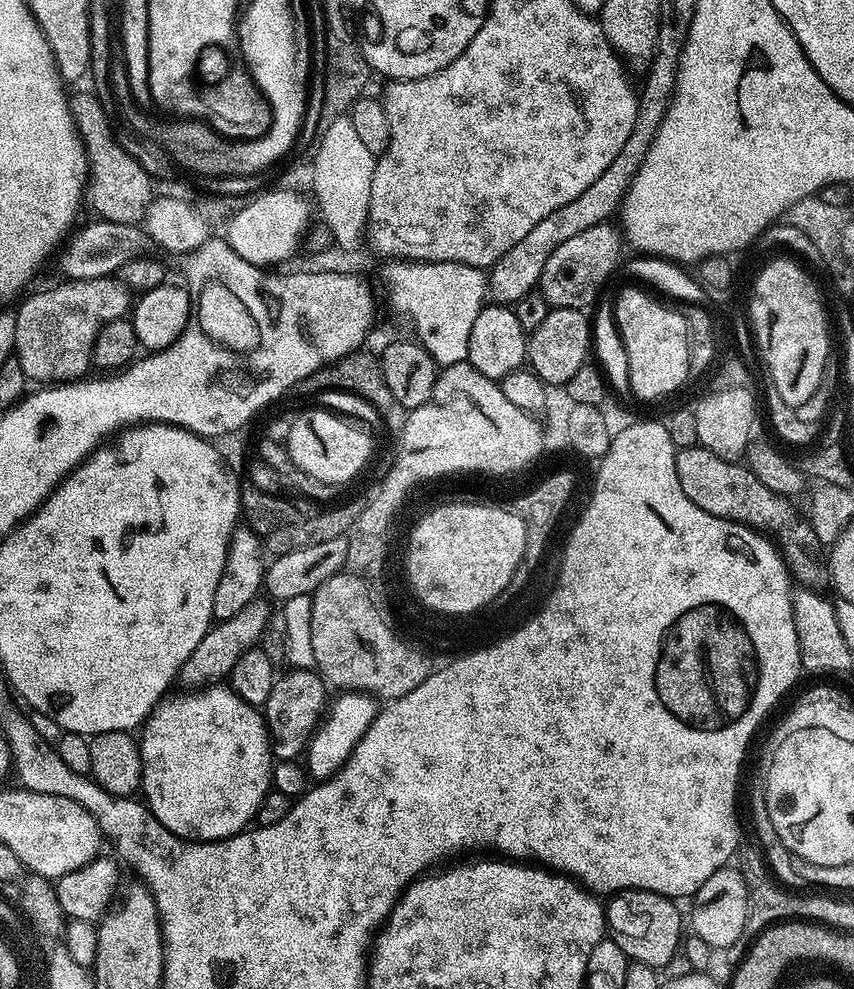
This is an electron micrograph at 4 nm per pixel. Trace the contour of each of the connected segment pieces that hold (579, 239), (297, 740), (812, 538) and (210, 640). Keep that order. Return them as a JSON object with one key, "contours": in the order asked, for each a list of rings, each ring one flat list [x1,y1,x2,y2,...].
{"contours":[[[605,222,595,224,586,230,582,230,582,234,574,234,574,238,566,238,566,242,562,242,558,246,558,250,554,250,554,254,550,254,550,262,546,262,546,270,542,270,540,275,540,283,538,290,548,299,552,308,578,308,588,310,588,307,596,300,596,295,600,292,600,287,608,280,608,275,616,268,616,263,620,260,620,240,622,244,622,236,619,231,612,229,611,223]],[[288,670,285,676,284,673,277,675,270,698,266,698,262,705,264,723,268,725,268,738,276,760,296,760,299,752,301,755,305,751,310,733,326,704,324,688,325,681,312,670]],[[693,446,690,448,677,448,676,473,678,482,682,482,682,494,698,506,698,510,706,510,706,514,714,514,718,518,737,520,751,528,763,530,773,534,775,541,782,551,785,563,791,575,804,586,818,586,825,583,826,564,820,560,821,543,816,537,812,525,802,515,796,513,791,499,780,496,774,490,767,489,751,472,750,468,735,460,718,458,710,450]],[[258,598,251,600,244,609,238,610,238,614,234,614,234,618,213,623,209,627,202,642,194,646,194,654,190,654,190,658,182,662,178,677,179,687,190,688,189,690,205,690,231,677,238,658,242,658,242,654,246,654,261,643,260,635,263,634,264,627,268,624,268,610,261,602,262,600]]]}

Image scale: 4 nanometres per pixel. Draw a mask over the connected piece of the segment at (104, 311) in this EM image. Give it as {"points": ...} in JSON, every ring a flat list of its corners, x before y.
{"points":[[115,275,62,283,58,288,26,297,14,312,14,355,22,362,29,381,40,386,81,379,87,373,84,371,93,367,92,351,98,330,106,322,125,319,134,304,133,290]]}

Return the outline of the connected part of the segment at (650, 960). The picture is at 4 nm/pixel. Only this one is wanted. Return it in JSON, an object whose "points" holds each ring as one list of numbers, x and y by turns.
{"points":[[625,888,606,904,606,928,610,938,627,954,629,961,660,970,682,948,686,920,680,917,675,899,641,888]]}

